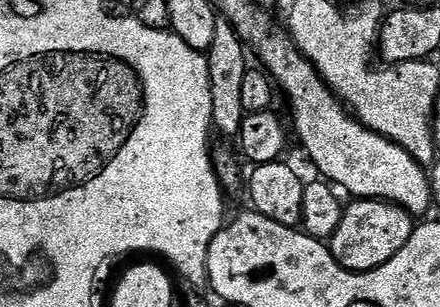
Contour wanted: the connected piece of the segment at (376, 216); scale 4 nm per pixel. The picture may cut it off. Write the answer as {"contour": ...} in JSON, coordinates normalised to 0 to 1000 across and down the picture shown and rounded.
{"contour":[[[884,651],[798,655],[800,668],[784,674],[773,697],[768,749],[759,749],[750,805],[759,840],[777,870],[798,886],[839,886],[895,840],[923,788],[932,788],[941,739],[941,710],[920,678],[889,664]]]}

